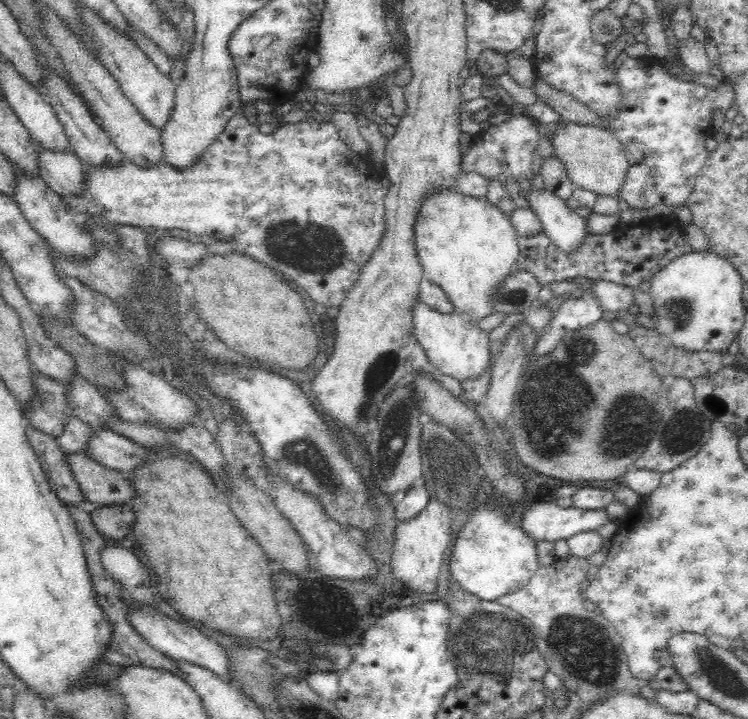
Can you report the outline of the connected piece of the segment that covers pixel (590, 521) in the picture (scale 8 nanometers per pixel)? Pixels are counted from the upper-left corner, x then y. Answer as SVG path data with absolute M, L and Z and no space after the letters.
M536 502L536 504L528 506L522 512L522 518L515 522L535 541L551 540L555 543L556 540L567 540L579 532L596 531L600 526L604 526L610 521L612 518L607 514L606 508L584 510L583 508L576 508L574 505L564 508L554 504L554 502Z

